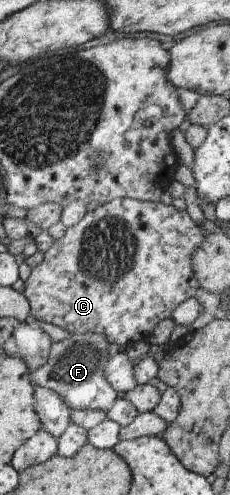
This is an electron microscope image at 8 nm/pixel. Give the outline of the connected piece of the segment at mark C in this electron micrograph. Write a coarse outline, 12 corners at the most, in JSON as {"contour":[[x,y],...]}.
{"contour":[[97,205],[30,268],[35,320],[145,340],[198,282],[190,214]]}

